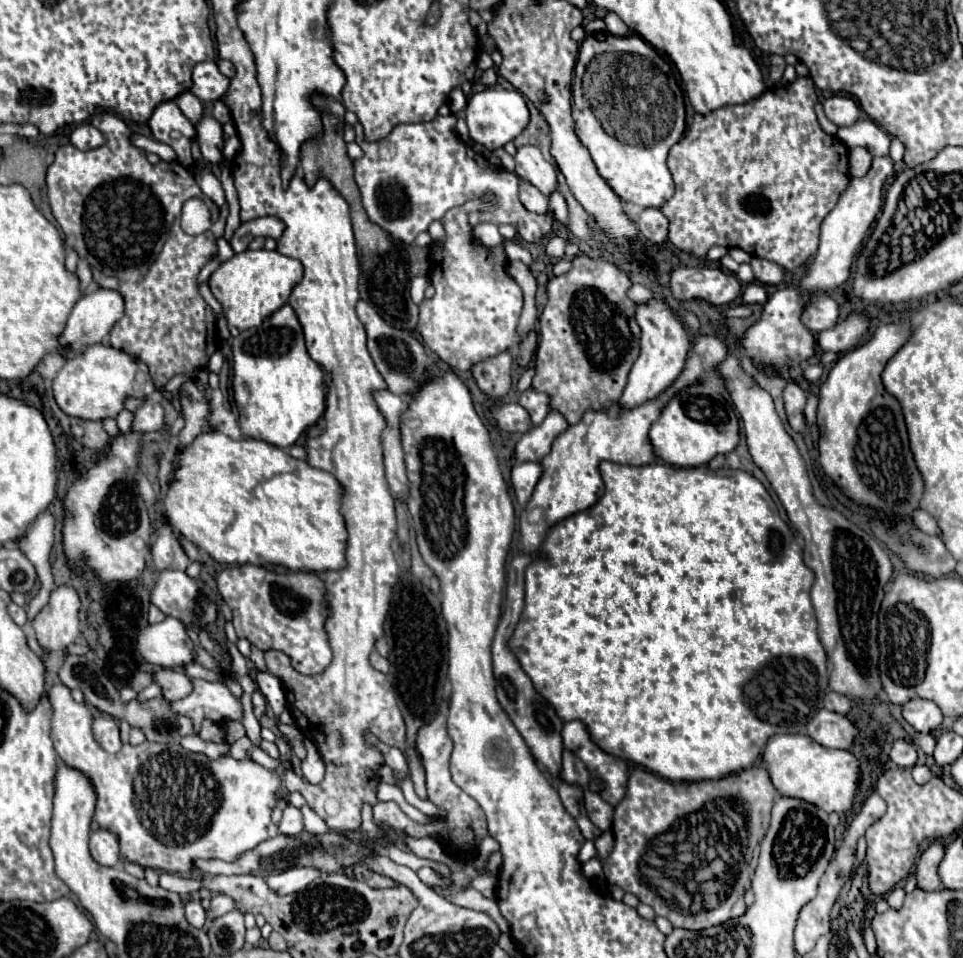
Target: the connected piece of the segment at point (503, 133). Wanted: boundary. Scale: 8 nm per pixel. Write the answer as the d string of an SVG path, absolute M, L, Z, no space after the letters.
M483 89L475 93L469 103L467 103L467 125L469 125L469 135L473 141L485 145L489 151L495 151L509 141L513 141L529 123L529 109L525 103L525 97L519 91L507 91L507 89Z

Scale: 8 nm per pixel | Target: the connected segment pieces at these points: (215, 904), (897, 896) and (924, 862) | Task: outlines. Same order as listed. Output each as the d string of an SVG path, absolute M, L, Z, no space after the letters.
M213 895L211 897L211 907L207 909L207 917L215 919L215 917L225 915L231 909L235 909L235 903L231 903L231 899L227 899L227 895Z
M895 887L895 889L887 895L887 903L889 903L891 909L901 909L903 899L905 899L905 891L903 891L903 887Z
M933 843L929 845L919 863L917 863L917 887L923 889L923 891L939 891L941 889L941 881L939 881L939 875L937 875L937 867L943 859L943 845L939 843Z

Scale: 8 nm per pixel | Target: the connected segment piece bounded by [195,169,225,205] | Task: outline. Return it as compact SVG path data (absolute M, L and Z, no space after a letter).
M199 169L199 171L195 171L195 179L197 179L201 191L203 191L209 199L213 199L217 205L225 205L225 193L223 193L223 189L221 189L221 183L219 183L219 179L217 179L209 169Z

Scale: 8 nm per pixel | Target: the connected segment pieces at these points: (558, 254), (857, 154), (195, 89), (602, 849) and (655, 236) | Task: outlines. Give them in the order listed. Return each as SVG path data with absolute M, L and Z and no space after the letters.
M559 235L551 237L547 247L545 247L545 255L553 257L553 259L561 259L565 255L565 239L559 237Z
M865 147L849 149L849 171L853 177L863 177L871 167L871 153Z
M215 61L199 63L193 69L193 85L189 91L195 97L199 97L203 103L221 99L225 95L227 87L229 87L229 79L219 71Z
M605 831L595 839L595 849L597 849L597 859L607 859L611 849L613 849L613 833Z
M649 207L649 209L643 209L637 217L637 227L641 231L641 235L655 243L655 245L663 245L667 241L667 217L655 209L655 207Z

